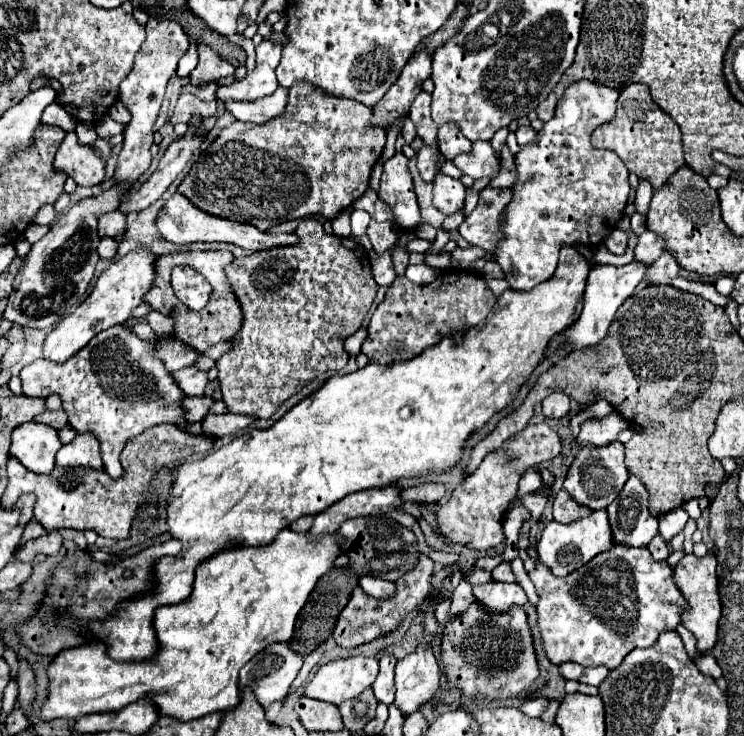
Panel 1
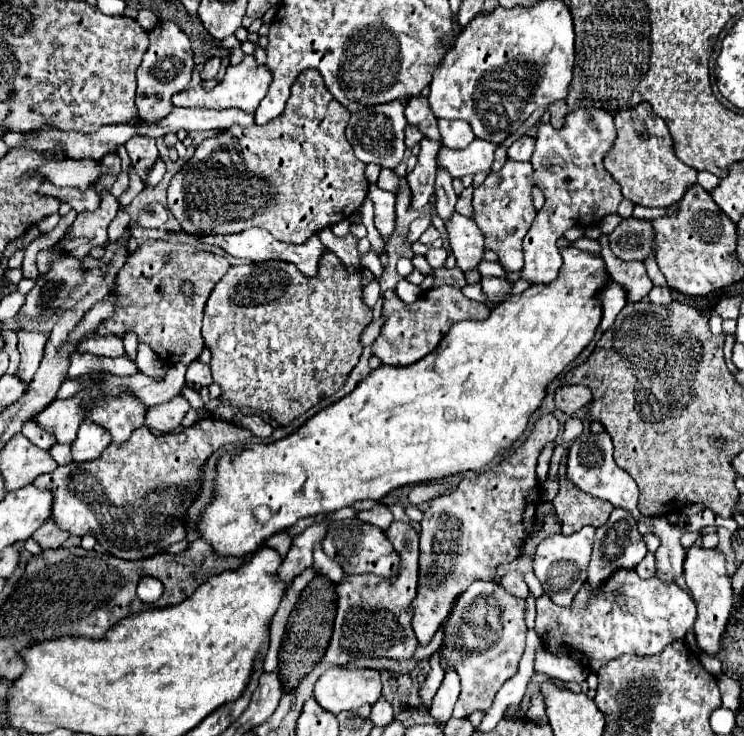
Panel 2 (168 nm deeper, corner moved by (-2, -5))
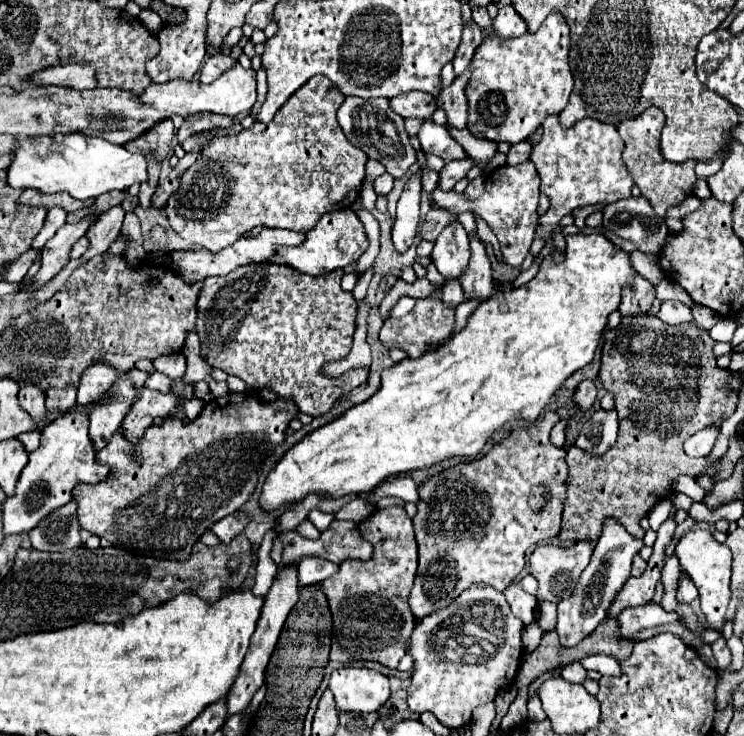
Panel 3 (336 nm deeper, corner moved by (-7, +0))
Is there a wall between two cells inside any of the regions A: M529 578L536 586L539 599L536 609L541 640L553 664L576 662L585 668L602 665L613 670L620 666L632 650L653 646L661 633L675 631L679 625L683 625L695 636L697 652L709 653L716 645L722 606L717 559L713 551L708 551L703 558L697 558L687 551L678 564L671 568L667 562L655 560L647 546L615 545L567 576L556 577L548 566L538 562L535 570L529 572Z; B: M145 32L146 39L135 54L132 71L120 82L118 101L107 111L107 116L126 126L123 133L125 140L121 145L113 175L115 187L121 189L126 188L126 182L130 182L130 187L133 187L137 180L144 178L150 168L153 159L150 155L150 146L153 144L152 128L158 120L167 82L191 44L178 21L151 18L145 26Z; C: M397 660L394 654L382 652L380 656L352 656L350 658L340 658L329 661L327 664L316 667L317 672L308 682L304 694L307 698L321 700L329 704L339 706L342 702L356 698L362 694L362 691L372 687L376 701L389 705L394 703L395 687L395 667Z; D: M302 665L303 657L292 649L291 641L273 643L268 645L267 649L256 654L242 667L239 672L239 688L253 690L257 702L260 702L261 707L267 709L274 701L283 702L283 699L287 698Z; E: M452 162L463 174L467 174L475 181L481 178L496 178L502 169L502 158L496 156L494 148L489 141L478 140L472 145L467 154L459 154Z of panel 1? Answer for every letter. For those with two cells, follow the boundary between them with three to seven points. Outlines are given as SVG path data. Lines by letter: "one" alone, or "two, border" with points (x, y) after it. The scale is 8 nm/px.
A: two, border (673, 568), (673, 581), (684, 600), (684, 605), (679, 613), (681, 624)
B: two, border (118, 101), (129, 111), (130, 118), (126, 125)
C: two, border (379, 656), (377, 676), (371, 686)
D: one
E: one

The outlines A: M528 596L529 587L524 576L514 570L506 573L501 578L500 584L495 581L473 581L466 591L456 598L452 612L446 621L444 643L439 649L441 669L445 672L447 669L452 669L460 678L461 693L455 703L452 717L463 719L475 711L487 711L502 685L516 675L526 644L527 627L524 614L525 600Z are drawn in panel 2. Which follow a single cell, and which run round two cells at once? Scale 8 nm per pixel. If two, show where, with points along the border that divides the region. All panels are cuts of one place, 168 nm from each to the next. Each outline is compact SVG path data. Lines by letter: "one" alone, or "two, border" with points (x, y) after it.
A: two, border (499, 585), (511, 594), (524, 600)

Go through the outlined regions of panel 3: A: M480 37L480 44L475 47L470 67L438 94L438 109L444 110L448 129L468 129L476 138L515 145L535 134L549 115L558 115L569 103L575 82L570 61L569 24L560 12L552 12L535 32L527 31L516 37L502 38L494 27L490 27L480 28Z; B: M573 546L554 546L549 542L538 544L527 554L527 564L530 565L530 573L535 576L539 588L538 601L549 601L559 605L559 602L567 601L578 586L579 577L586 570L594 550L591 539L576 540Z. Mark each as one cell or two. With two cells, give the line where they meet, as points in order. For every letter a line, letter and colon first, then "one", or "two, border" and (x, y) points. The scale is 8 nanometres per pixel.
A: two, border (470, 67), (470, 77), (463, 90), (463, 95), (467, 102), (467, 128)
B: one

